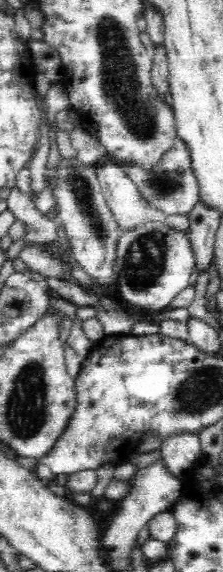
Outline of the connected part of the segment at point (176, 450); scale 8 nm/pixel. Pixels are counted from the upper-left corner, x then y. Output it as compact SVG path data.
M181 431L162 439L160 454L173 475L183 479L184 473L201 456L197 432Z

